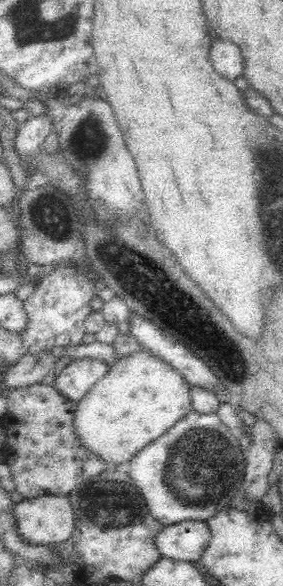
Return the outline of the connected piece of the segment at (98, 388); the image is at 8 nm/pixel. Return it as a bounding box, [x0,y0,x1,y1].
[76,346,193,469]

